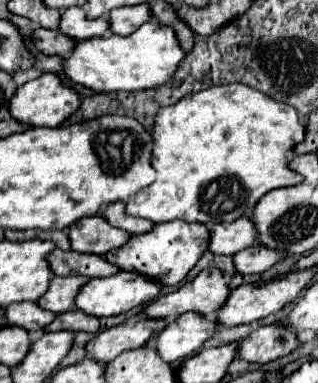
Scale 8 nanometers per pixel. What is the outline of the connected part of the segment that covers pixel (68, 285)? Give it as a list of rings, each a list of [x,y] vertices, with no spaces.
[[[53,277],[49,291],[37,301],[43,309],[49,309],[53,313],[65,313],[75,307],[75,297],[81,291],[81,287],[89,281],[89,277]]]

